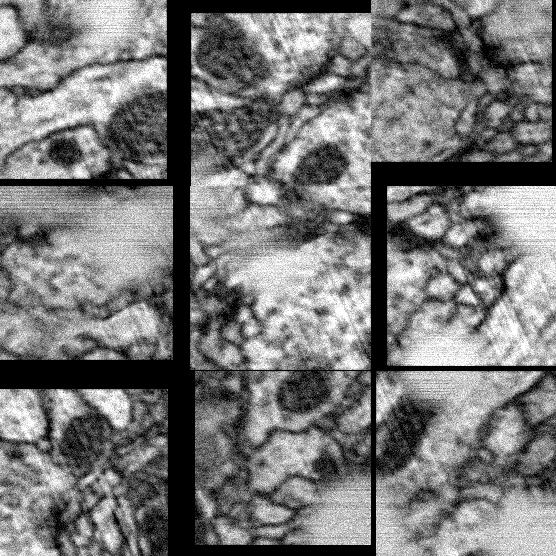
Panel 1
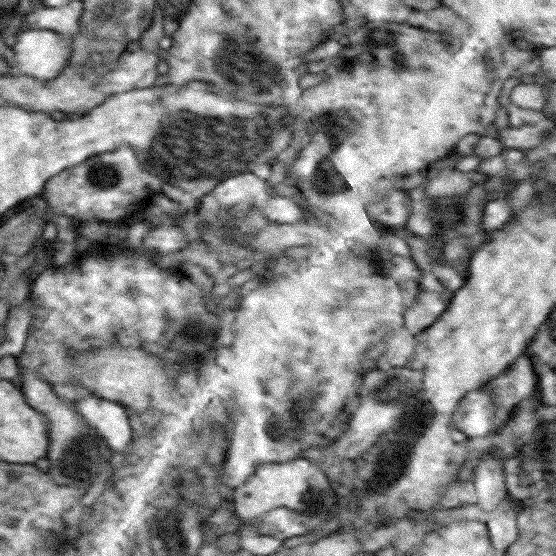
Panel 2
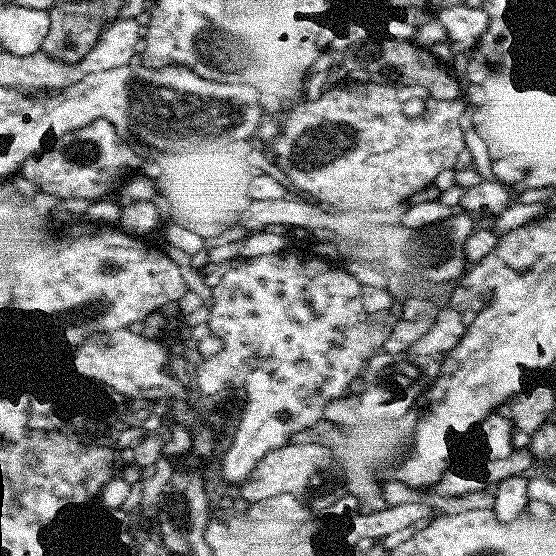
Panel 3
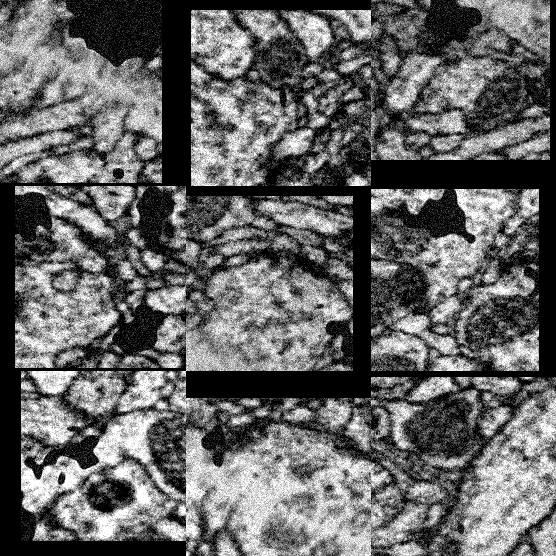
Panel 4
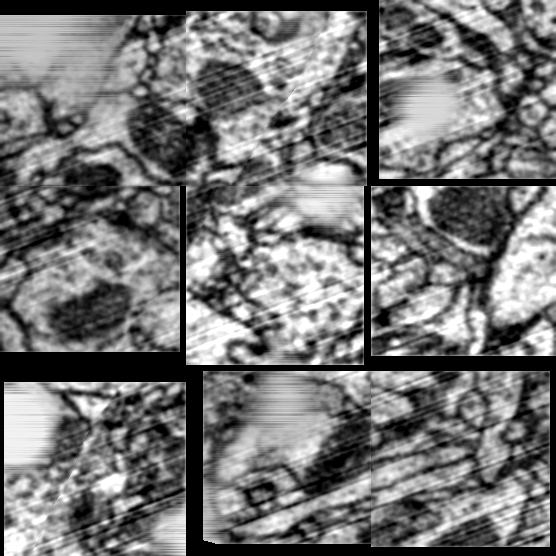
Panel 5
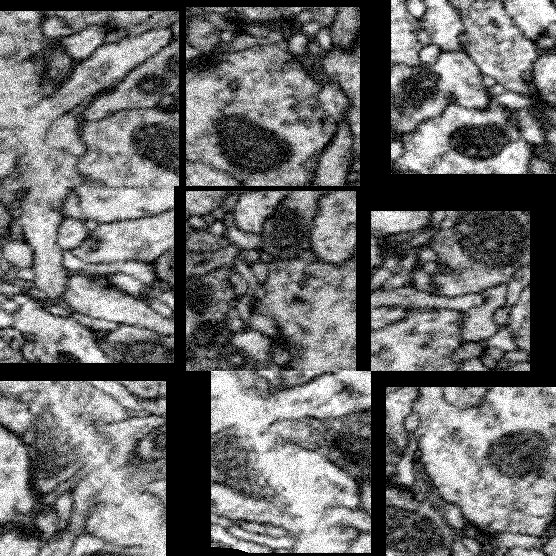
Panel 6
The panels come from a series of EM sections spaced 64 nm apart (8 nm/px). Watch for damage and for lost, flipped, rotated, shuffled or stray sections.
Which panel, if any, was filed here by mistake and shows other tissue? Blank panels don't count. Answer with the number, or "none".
none

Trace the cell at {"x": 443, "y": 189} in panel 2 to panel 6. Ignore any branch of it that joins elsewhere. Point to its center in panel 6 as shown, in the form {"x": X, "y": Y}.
{"x": 78, "y": 397}

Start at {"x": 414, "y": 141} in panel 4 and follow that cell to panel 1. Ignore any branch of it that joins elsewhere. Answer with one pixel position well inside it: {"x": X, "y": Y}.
{"x": 240, "y": 512}

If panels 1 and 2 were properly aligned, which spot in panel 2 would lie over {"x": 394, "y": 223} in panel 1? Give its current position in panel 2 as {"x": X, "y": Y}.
{"x": 372, "y": 247}

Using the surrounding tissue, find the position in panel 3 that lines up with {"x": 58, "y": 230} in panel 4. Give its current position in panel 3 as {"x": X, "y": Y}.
{"x": 405, "y": 59}

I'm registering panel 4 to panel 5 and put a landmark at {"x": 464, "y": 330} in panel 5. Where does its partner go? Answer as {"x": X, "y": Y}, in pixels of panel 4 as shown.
{"x": 439, "y": 553}

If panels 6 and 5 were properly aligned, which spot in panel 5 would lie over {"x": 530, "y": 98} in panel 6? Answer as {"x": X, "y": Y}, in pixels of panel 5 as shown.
{"x": 40, "y": 135}

